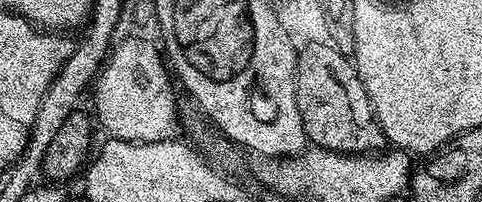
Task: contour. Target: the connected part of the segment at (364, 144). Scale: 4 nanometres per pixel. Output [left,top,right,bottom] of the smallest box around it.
[295,43,385,153]

